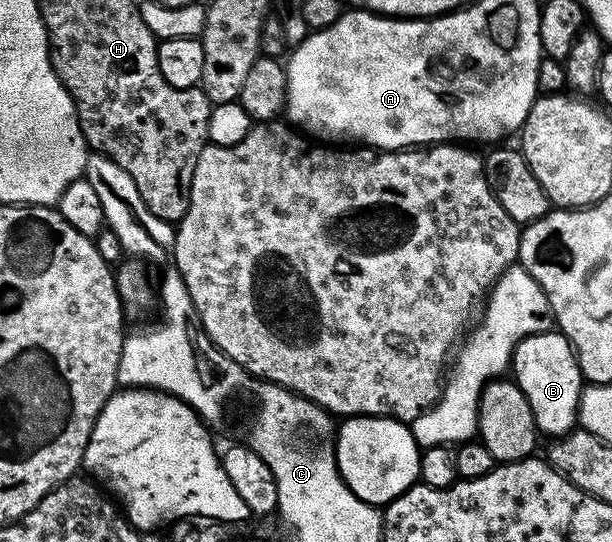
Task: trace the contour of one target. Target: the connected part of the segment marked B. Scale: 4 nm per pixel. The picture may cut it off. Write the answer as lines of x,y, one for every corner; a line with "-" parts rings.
554,328
519,340
513,353
511,374
517,387
527,396
535,424
542,435
568,434
578,425
583,379
577,363
577,351
560,330

